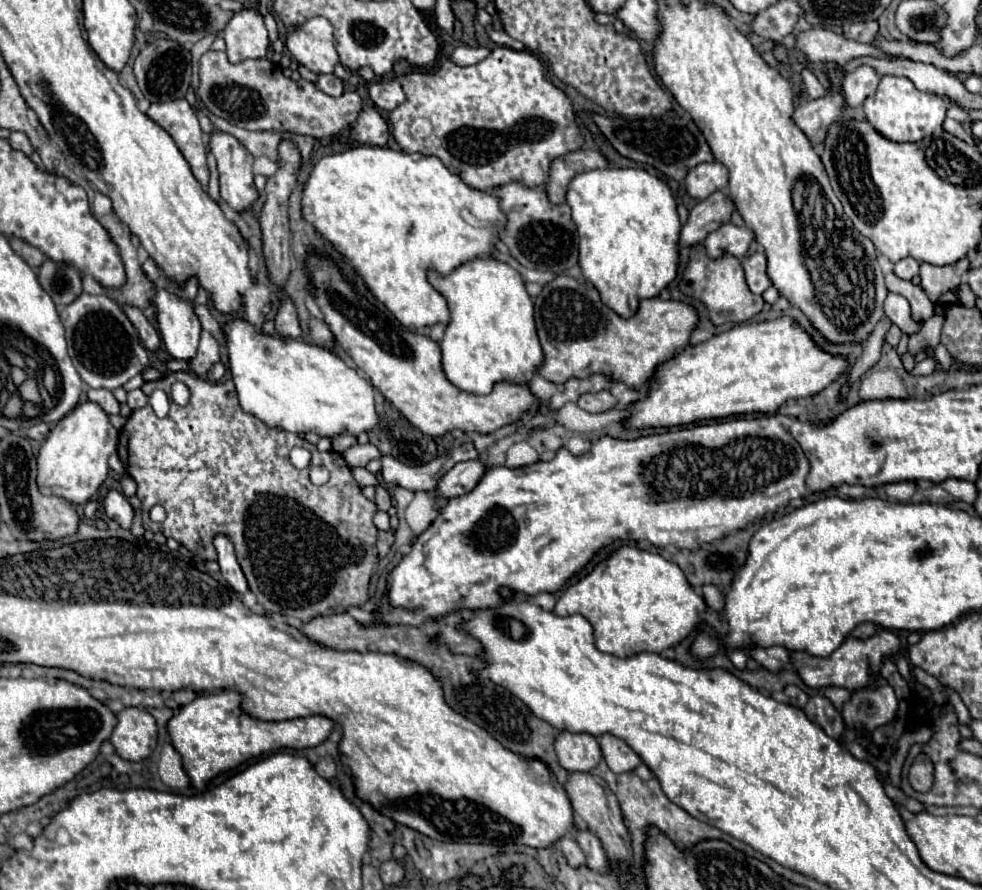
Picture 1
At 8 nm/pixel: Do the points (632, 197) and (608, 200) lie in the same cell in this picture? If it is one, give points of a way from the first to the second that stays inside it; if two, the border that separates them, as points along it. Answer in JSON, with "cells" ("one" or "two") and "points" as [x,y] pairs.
{"cells":"one","points":[[608,201]]}

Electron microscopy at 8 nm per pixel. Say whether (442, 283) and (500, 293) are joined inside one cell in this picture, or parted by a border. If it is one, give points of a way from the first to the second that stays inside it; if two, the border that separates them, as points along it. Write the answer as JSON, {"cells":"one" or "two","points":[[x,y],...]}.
{"cells":"one","points":[[456,297],[487,301],[495,287]]}

